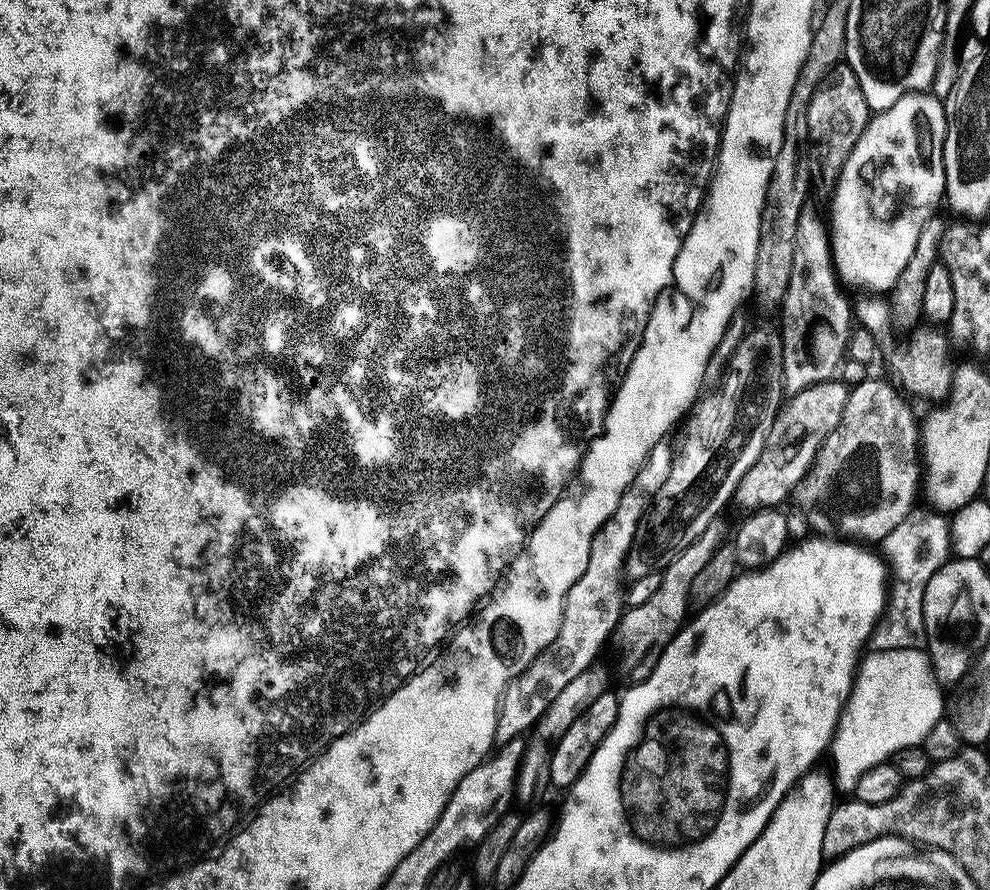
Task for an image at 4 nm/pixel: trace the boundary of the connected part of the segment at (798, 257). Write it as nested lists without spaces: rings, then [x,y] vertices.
[[[805,206],[798,218],[794,266],[790,266],[790,286],[786,288],[780,312],[778,335],[784,359],[783,391],[788,394],[831,381],[840,363],[846,360],[854,332],[854,308],[840,293],[842,284],[832,262],[829,225],[825,217],[824,220],[820,217],[819,210],[812,207]]]

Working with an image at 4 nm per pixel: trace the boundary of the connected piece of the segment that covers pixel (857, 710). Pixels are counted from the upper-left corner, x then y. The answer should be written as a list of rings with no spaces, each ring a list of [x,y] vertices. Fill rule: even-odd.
[[[907,648],[906,650],[886,650],[885,652],[877,652],[875,650],[869,651],[867,655],[859,661],[852,685],[852,693],[848,695],[848,702],[844,706],[844,711],[840,713],[840,720],[836,723],[836,734],[832,737],[830,745],[830,757],[832,756],[832,768],[834,773],[834,784],[837,789],[840,788],[844,792],[851,793],[855,789],[858,778],[862,778],[862,774],[866,774],[866,770],[870,770],[874,766],[891,761],[897,752],[904,748],[914,747],[916,745],[923,745],[924,739],[932,732],[932,727],[940,720],[940,715],[945,715],[946,700],[944,704],[944,696],[942,693],[942,685],[936,678],[936,672],[932,669],[932,662],[927,651],[918,648]]]

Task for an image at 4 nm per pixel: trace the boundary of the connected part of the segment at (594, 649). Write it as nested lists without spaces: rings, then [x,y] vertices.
[[[621,491],[614,514],[610,514],[608,521],[596,531],[582,578],[578,578],[578,582],[574,582],[574,586],[570,586],[570,590],[564,595],[564,613],[558,638],[554,638],[554,642],[550,642],[550,646],[546,646],[546,650],[542,650],[542,654],[532,660],[531,666],[510,681],[500,697],[500,710],[496,714],[497,745],[509,744],[535,728],[550,702],[558,698],[561,690],[573,678],[578,678],[582,670],[597,663],[596,655],[611,641],[612,633],[616,631],[616,625],[625,611],[626,603],[624,604],[624,596],[620,593],[620,575],[625,575],[628,551],[642,527],[640,519],[651,506],[652,502],[642,500],[638,504],[626,504],[626,493]]]

